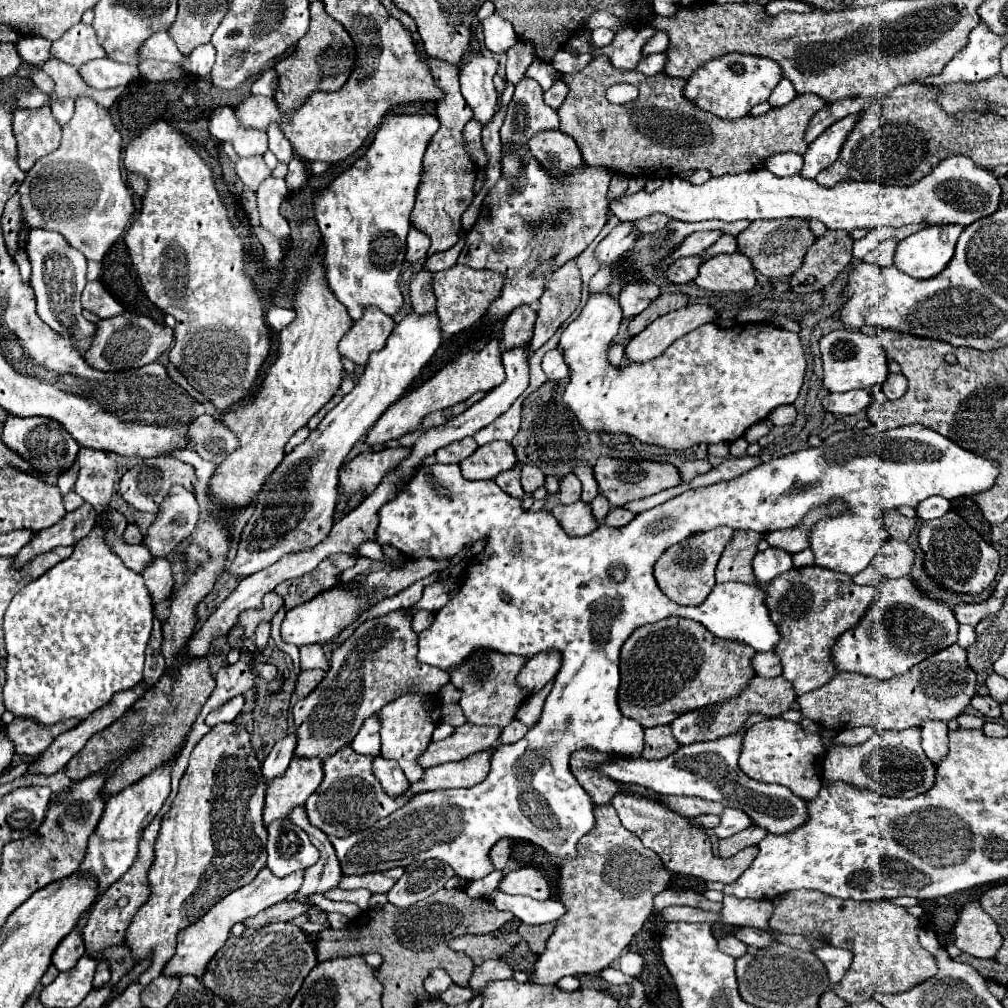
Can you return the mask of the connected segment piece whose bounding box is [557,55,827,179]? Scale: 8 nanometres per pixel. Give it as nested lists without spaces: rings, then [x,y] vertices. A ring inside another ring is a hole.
[[[603,55],[593,59],[583,71],[563,75],[563,81],[569,85],[569,95],[557,109],[561,131],[577,141],[587,165],[609,167],[623,175],[647,179],[665,179],[697,169],[707,169],[713,177],[721,177],[763,167],[765,159],[777,153],[791,151],[805,155],[805,127],[811,115],[827,105],[817,95],[805,93],[797,95],[783,107],[769,109],[761,117],[747,115],[741,119],[717,119],[717,115],[709,115],[685,99],[685,79],[669,79],[665,73],[647,77],[637,71],[613,69]],[[615,83],[631,83],[639,87],[637,101],[627,105],[609,103],[605,93]]]

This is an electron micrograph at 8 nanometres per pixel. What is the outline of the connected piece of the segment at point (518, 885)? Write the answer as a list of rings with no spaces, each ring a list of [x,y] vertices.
[[[521,867],[515,871],[509,871],[501,883],[499,889],[511,895],[529,895],[533,899],[549,899],[549,883],[547,879],[533,867]]]

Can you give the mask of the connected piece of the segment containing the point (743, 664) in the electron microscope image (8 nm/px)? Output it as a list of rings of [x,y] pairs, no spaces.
[[[667,617],[651,625],[643,625],[623,643],[621,647],[621,685],[619,685],[619,707],[625,717],[639,721],[643,727],[669,725],[679,715],[705,707],[709,703],[727,701],[737,697],[749,679],[755,675],[751,667],[755,651],[745,643],[715,639],[701,623],[681,617]]]

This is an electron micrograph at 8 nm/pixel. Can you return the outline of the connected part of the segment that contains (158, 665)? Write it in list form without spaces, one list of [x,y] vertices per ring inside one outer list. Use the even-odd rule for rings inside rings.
[[[157,618],[153,619],[153,630],[151,631],[151,639],[147,643],[147,651],[145,651],[145,671],[143,671],[143,683],[147,687],[155,685],[161,675],[165,673],[165,659],[159,651],[159,645],[161,645],[161,623],[157,621]]]

